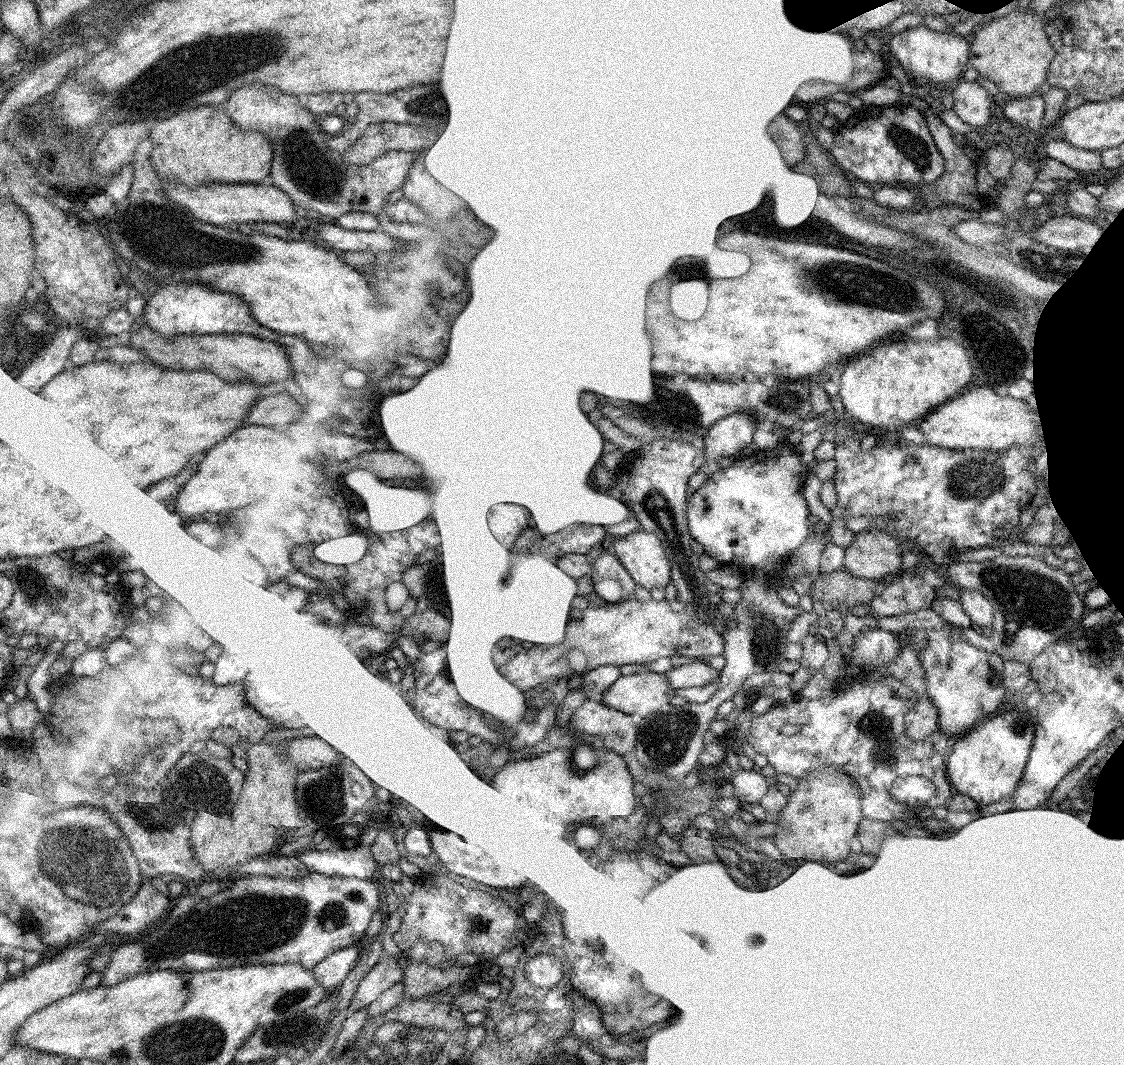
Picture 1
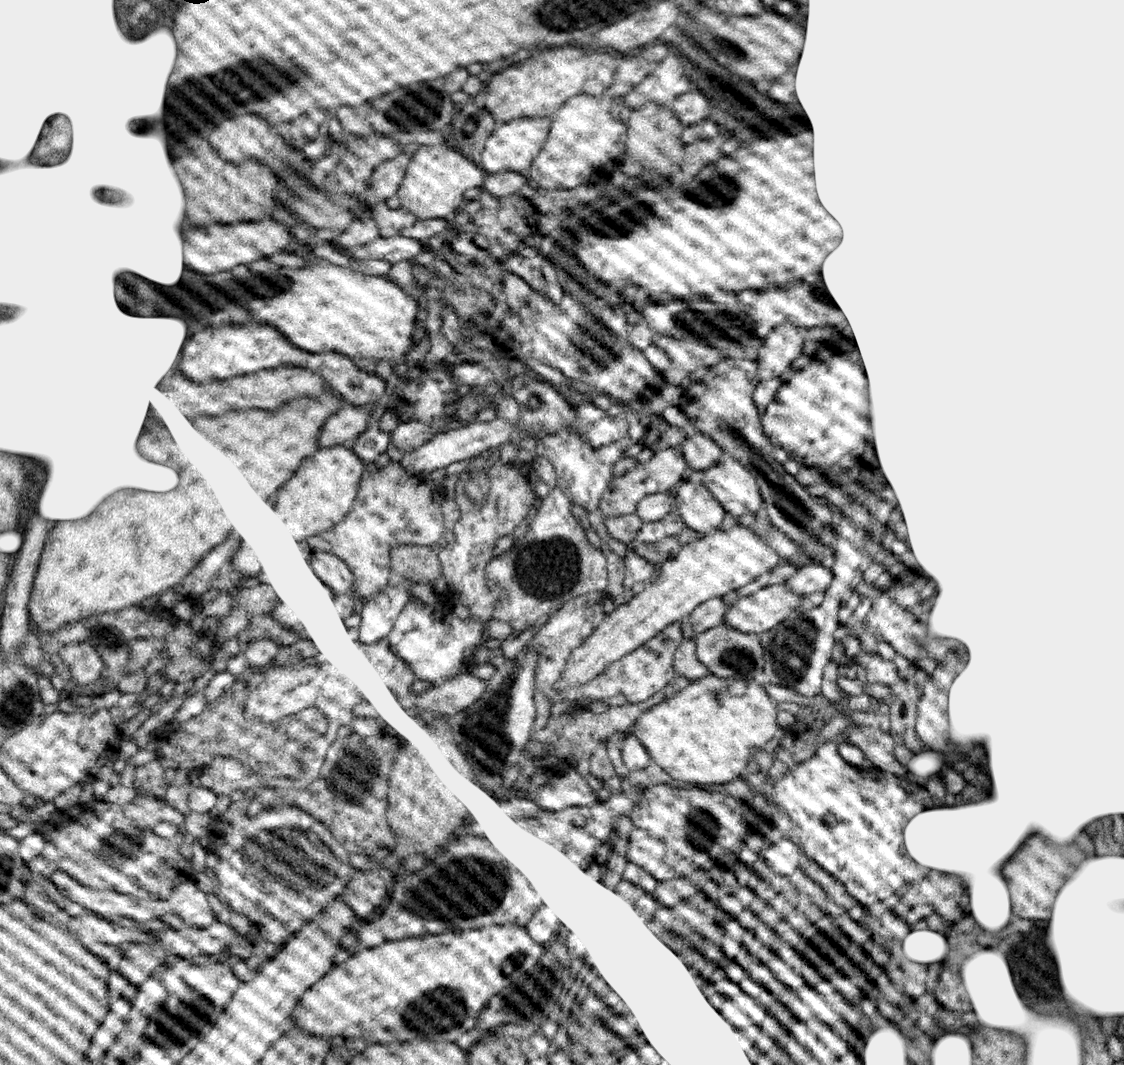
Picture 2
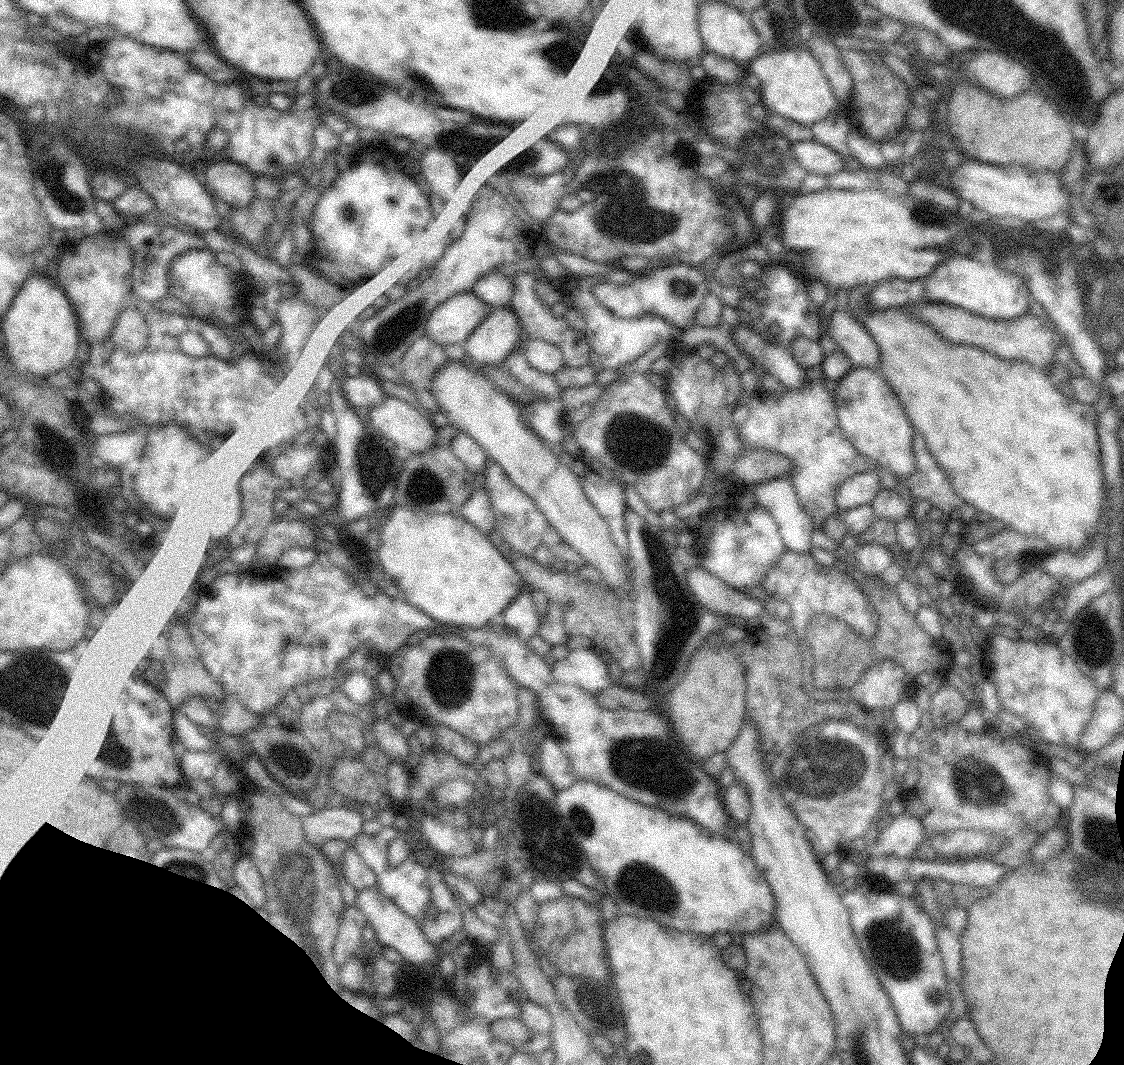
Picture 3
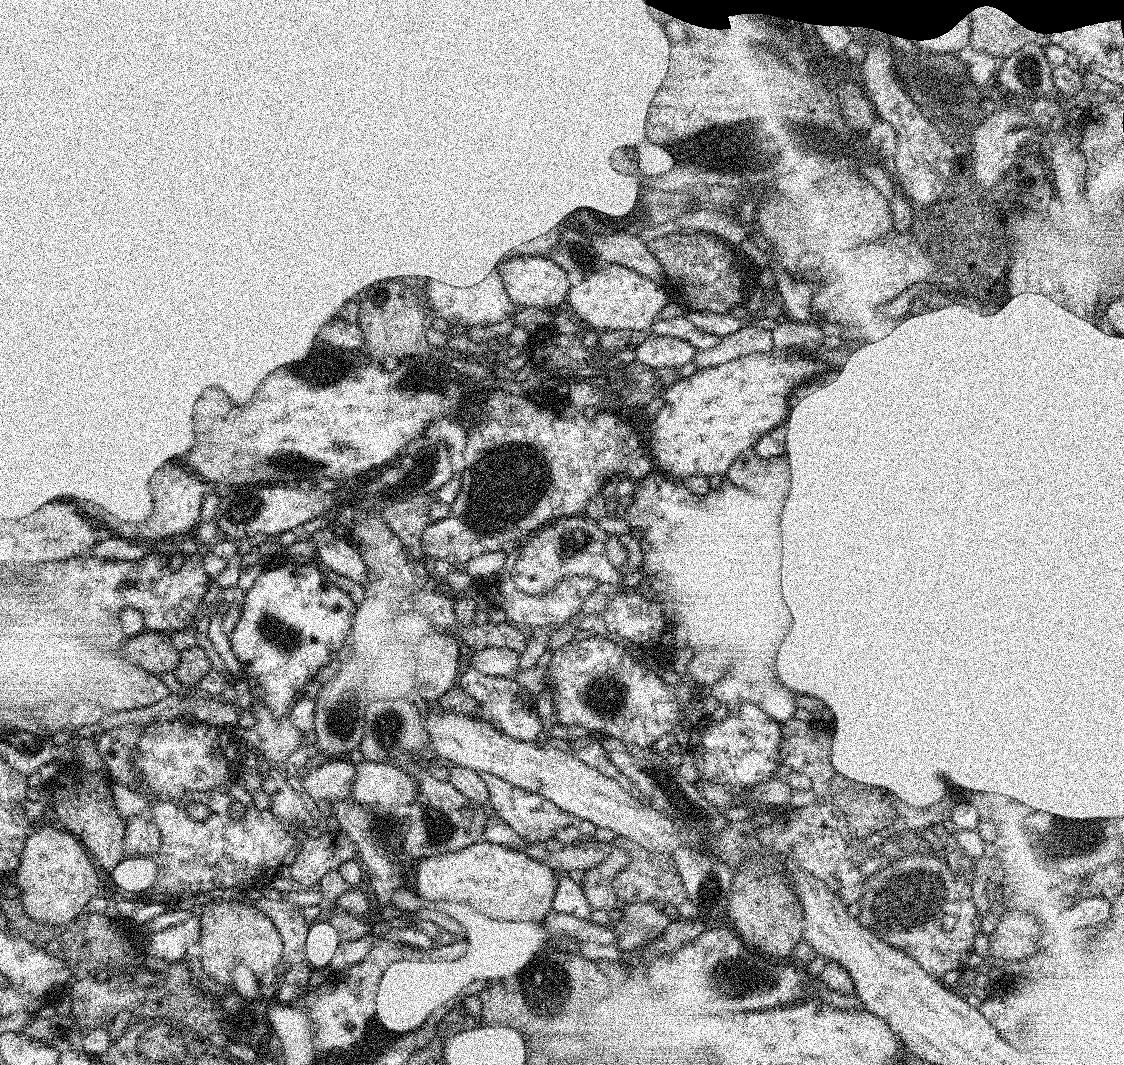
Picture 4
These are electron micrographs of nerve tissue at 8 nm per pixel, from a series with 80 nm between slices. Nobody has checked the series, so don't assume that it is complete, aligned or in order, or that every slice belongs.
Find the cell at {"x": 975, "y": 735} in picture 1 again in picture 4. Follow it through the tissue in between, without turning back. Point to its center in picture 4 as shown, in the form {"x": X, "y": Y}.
{"x": 57, "y": 879}

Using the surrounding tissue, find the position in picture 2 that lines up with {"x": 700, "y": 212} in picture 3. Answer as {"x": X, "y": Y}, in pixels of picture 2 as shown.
{"x": 507, "y": 326}

